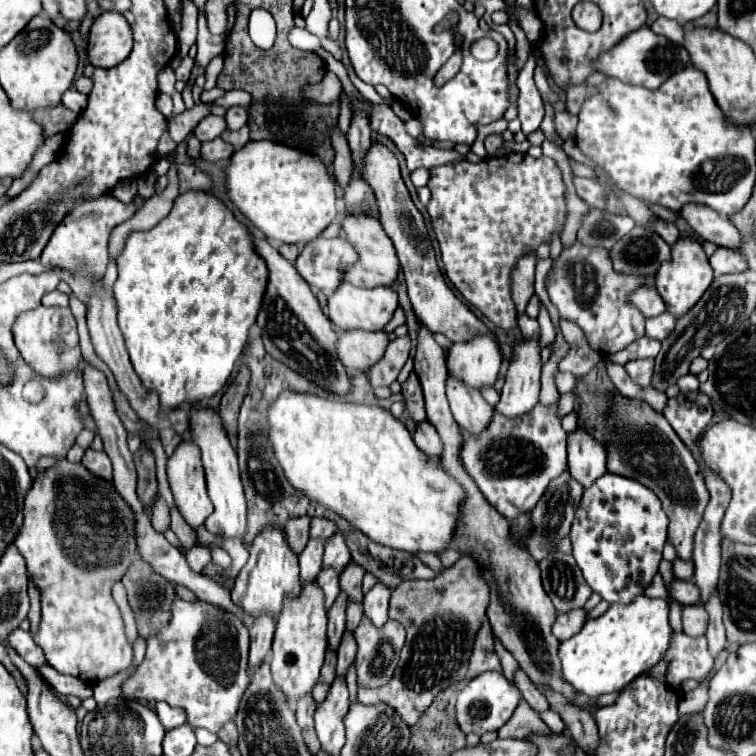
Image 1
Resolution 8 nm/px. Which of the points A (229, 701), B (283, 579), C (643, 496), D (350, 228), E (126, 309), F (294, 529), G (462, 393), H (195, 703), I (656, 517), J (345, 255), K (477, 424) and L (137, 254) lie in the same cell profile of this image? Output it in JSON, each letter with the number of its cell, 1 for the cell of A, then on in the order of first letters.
{"A":1,"B":2,"C":3,"D":4,"E":5,"F":6,"G":7,"H":1,"I":3,"J":8,"K":7,"L":5}

